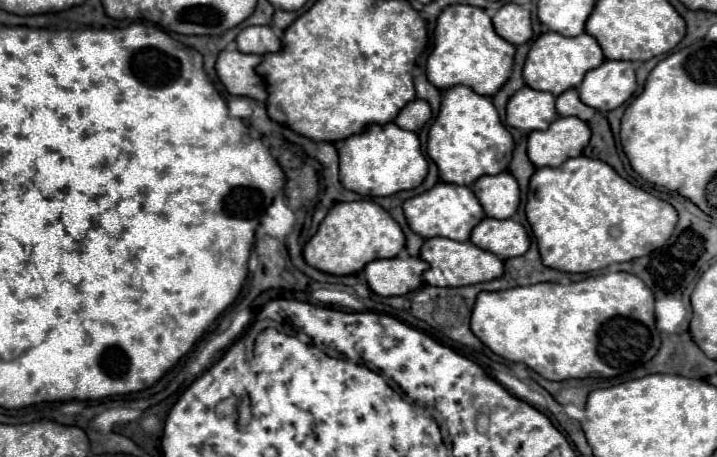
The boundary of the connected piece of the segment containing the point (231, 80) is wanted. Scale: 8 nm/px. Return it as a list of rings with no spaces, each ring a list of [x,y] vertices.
[[[239,50],[221,52],[215,64],[217,76],[233,96],[247,96],[257,102],[267,100],[267,90],[263,78],[255,72],[255,66],[261,62],[261,56],[243,54]]]

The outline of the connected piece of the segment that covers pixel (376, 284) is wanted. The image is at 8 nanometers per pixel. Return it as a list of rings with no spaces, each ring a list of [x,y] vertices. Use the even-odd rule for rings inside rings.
[[[391,258],[373,260],[365,266],[365,278],[371,290],[379,296],[405,296],[415,292],[423,280],[423,272],[429,268],[421,258]]]

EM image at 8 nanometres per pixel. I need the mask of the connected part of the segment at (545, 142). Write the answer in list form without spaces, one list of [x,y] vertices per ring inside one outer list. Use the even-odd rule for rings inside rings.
[[[559,116],[547,130],[533,130],[527,138],[527,156],[541,168],[561,166],[567,158],[579,156],[589,144],[591,130],[587,122],[577,120],[575,116]]]

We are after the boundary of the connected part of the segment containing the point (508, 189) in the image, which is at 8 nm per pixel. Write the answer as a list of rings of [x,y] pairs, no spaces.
[[[509,172],[481,176],[481,180],[473,184],[473,192],[485,214],[499,220],[511,218],[519,206],[519,186]]]

